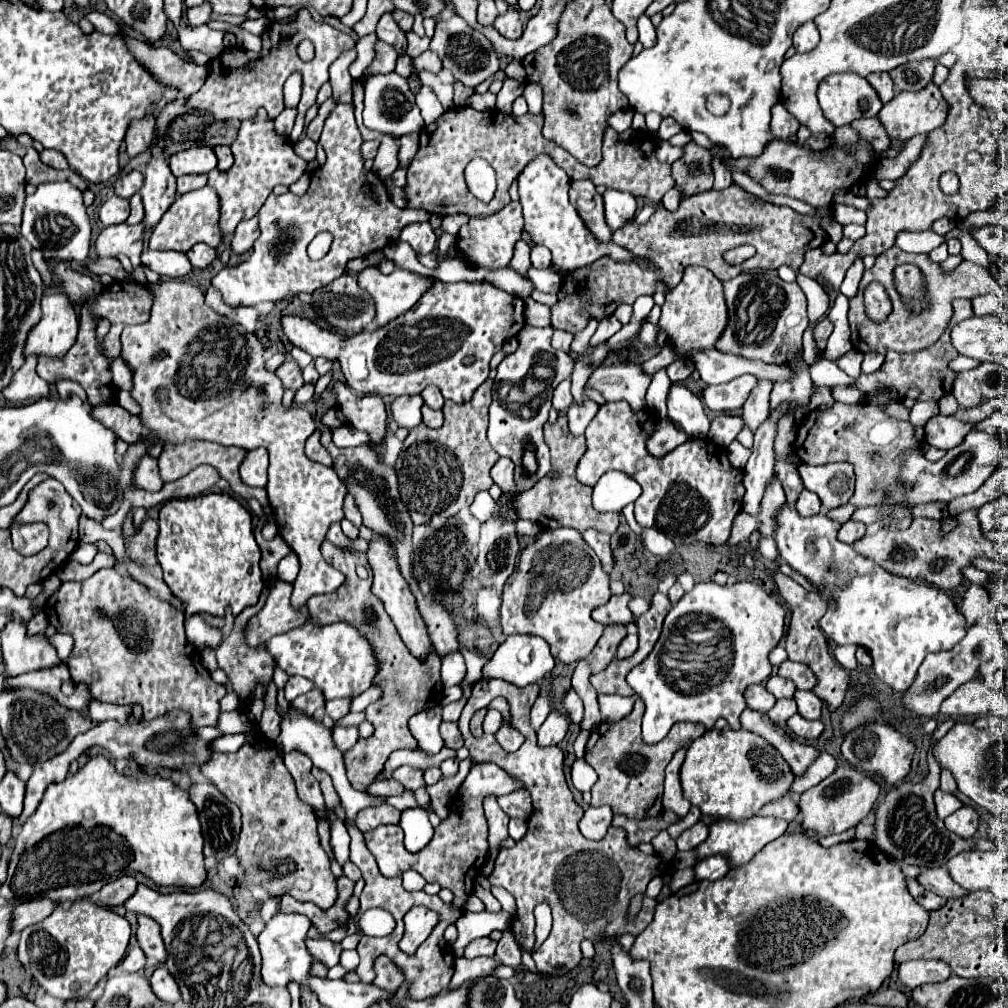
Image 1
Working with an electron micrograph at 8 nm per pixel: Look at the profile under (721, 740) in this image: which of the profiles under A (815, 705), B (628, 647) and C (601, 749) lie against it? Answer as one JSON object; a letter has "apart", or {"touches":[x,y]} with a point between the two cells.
{"A":"apart","B":"apart","C":{"touches":[696,738]}}

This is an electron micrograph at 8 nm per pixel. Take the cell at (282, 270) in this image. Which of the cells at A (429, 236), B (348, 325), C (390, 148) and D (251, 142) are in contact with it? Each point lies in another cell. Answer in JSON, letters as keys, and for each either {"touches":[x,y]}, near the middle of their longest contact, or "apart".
{"A":{"touches":[409,224]},"B":{"touches":[327,283]},"C":{"touches":[377,174]},"D":{"touches":[263,203]}}

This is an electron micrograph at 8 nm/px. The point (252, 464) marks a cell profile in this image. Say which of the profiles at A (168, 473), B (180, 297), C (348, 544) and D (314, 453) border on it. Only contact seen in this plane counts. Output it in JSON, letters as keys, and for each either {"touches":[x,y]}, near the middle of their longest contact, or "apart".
{"A":{"touches":[241,477]},"B":{"touches":[268,461]},"C":"apart","D":"apart"}

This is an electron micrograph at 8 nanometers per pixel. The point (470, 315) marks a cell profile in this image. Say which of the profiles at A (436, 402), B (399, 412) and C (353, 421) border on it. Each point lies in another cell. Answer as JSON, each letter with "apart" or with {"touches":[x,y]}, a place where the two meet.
{"A":{"touches":[437,388]},"B":{"touches":[407,395]},"C":{"touches":[362,394]}}

